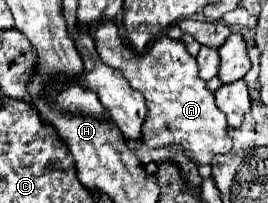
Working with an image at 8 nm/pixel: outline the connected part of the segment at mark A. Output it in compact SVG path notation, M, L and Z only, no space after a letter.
M107 22L95 34L99 58L127 78L131 88L139 90L147 100L147 120L143 124L143 142L151 148L181 144L199 164L207 164L215 154L231 152L231 138L227 134L227 116L217 108L213 90L199 78L197 60L187 52L181 40L161 36L145 54L137 54L121 44L117 26Z

